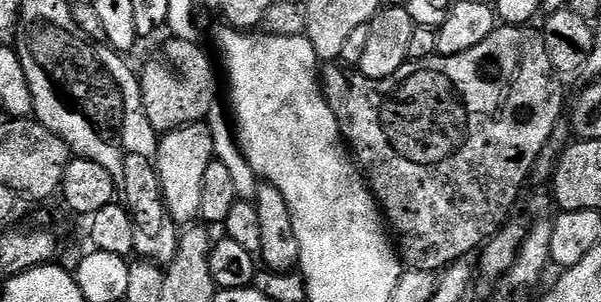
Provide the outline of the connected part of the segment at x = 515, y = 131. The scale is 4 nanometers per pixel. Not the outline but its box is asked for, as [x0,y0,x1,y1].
[319,25,561,272]

